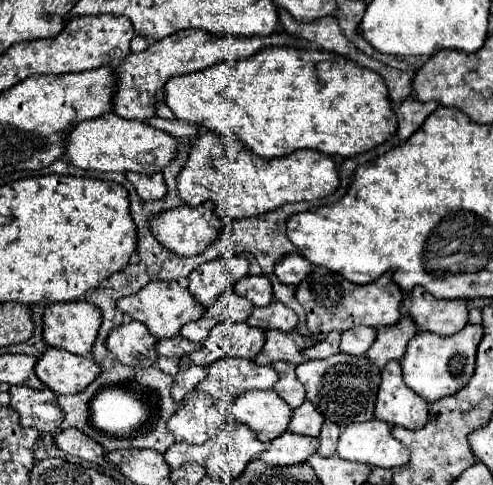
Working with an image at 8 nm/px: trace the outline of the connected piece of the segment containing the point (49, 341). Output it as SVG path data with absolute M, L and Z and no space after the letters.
M88 301L52 303L44 311L42 335L48 347L88 355L102 323L100 309Z

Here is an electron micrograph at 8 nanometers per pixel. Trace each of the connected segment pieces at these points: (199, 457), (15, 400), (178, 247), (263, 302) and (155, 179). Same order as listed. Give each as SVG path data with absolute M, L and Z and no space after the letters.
M174 443L166 453L164 453L164 459L166 463L176 469L180 467L182 463L190 463L190 461L196 461L196 463L202 463L206 461L206 457L210 455L210 447L208 445L190 445L190 443Z
M10 387L10 405L12 409L20 415L20 425L22 427L34 427L36 431L40 433L54 433L60 423L62 423L62 411L56 403L56 395L46 389L46 391L36 391L36 389L30 389L30 387Z
M202 203L198 207L182 205L182 207L174 207L174 209L156 213L150 217L150 227L162 247L174 251L176 255L190 257L190 255L204 251L220 235L220 231L224 231L224 221L220 221L216 217L212 203Z
M246 275L244 279L240 279L234 285L236 293L246 297L254 307L266 307L268 303L272 303L274 295L272 295L272 285L268 283L268 279L264 275Z
M128 171L126 179L136 187L138 195L144 201L152 201L152 199L162 199L166 195L166 183L162 173L152 173L152 175L144 175L144 173L134 173Z

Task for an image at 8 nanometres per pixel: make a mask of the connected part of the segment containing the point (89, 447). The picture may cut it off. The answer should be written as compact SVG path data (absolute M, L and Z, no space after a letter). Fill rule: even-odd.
M80 429L60 431L58 435L54 435L54 441L56 441L58 449L66 451L68 455L86 459L86 461L96 461L98 457L104 455L104 449L94 439L84 435Z

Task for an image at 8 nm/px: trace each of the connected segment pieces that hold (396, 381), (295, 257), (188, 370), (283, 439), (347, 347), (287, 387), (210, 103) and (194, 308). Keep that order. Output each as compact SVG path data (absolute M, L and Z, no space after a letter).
M386 363L376 395L374 417L406 429L420 429L428 421L428 403L402 381L400 363Z
M288 253L274 267L274 275L284 285L298 285L312 271L312 263L308 263L300 253Z
M182 357L178 367L180 369L178 369L178 373L174 377L174 383L172 383L172 399L176 403L182 403L184 395L188 391L192 391L206 377L206 369L198 367L194 363L188 363L188 357Z
M286 431L274 441L270 441L268 449L262 451L258 457L270 467L296 465L304 463L312 453L316 453L316 449L318 449L318 439Z
M352 327L342 333L340 351L348 355L364 355L376 339L376 329L372 327Z
M278 361L272 365L278 373L278 383L274 385L274 391L292 407L300 407L306 399L306 391L302 387L302 383L296 379L294 375L294 365L292 363L286 363L286 361Z
M264 47L256 55L224 61L208 69L172 77L164 87L164 101L172 113L188 123L206 127L220 135L236 135L252 153L260 157L282 157L298 149L314 149L324 155L354 157L384 143L396 131L396 115L390 107L382 77L358 67L348 57L326 51L298 47Z
M150 281L146 287L142 287L138 293L132 293L128 297L118 299L118 309L126 313L130 319L136 319L148 327L148 331L156 339L164 337L176 337L180 327L196 321L204 315L204 307L190 295L188 289L184 289L180 283L168 283L168 281Z

